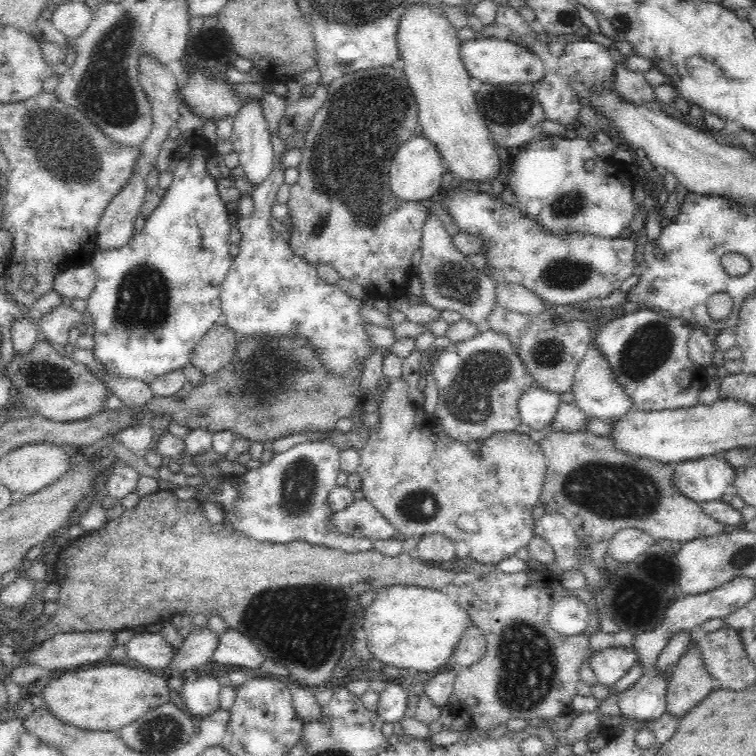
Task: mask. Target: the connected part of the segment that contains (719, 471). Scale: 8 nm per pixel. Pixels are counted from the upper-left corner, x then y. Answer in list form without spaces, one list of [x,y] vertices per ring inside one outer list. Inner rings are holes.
[[[720,455],[678,462],[672,483],[682,496],[696,502],[721,499],[731,490],[736,469]]]

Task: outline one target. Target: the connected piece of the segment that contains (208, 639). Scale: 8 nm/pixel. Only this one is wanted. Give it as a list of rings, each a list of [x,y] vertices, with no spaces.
[[[207,626],[191,628],[185,632],[182,645],[176,648],[173,660],[166,668],[169,675],[175,673],[190,675],[195,667],[211,664],[219,634],[220,632],[208,630]]]

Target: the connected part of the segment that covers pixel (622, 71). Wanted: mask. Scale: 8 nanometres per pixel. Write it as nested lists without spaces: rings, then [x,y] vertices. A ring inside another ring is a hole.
[[[624,63],[614,64],[614,90],[627,102],[638,105],[650,105],[659,109],[654,87],[648,85],[644,73],[628,69]]]

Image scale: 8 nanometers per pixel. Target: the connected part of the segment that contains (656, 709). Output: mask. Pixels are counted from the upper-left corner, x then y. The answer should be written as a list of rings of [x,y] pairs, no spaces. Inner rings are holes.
[[[646,669],[643,672],[641,678],[628,687],[626,690],[622,691],[618,695],[618,708],[621,710],[621,714],[626,715],[628,718],[633,718],[634,720],[650,720],[660,718],[664,712],[666,712],[666,676],[657,676],[654,672]]]

